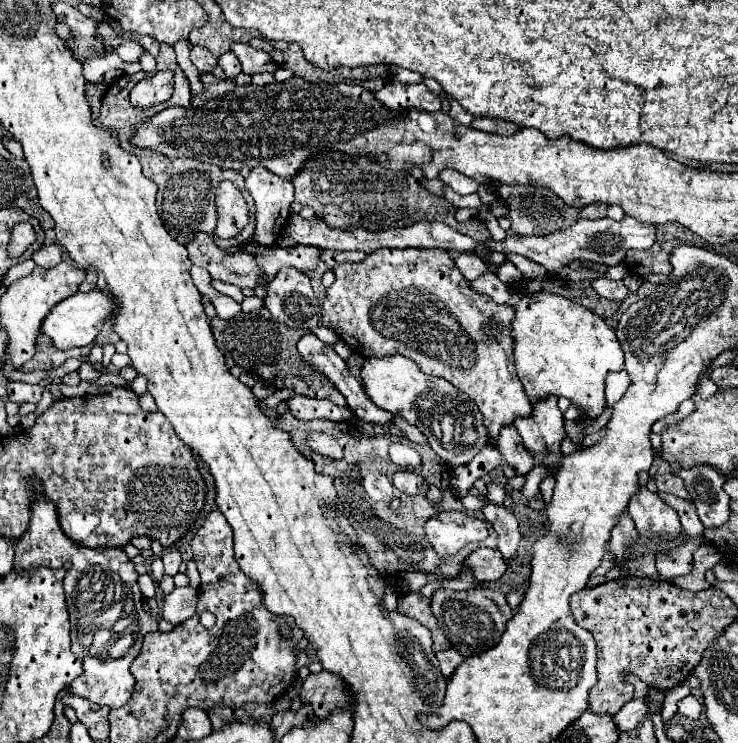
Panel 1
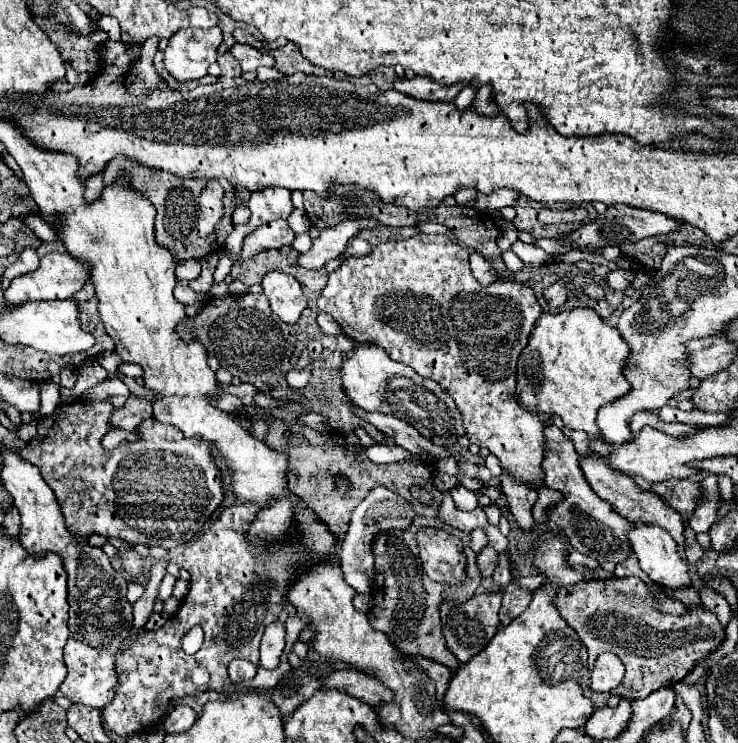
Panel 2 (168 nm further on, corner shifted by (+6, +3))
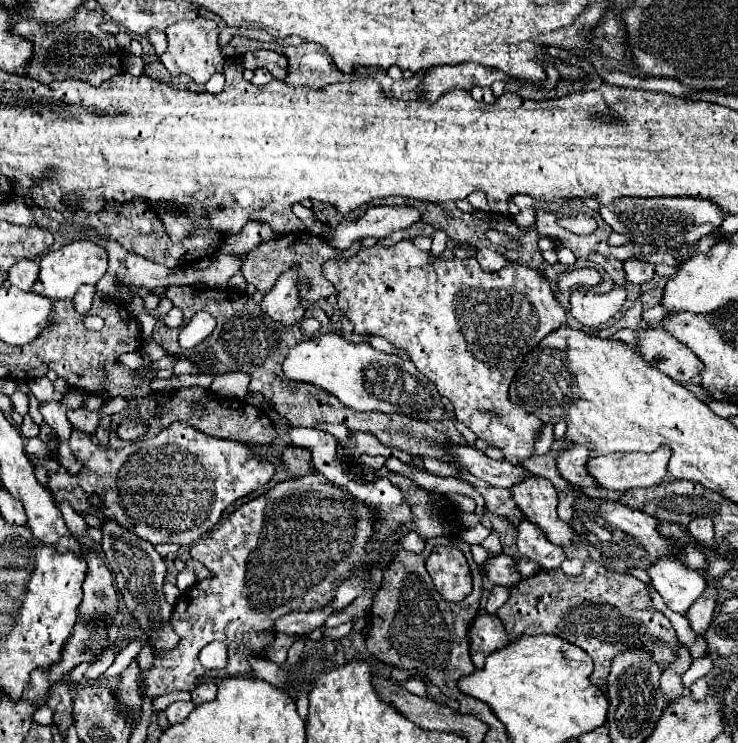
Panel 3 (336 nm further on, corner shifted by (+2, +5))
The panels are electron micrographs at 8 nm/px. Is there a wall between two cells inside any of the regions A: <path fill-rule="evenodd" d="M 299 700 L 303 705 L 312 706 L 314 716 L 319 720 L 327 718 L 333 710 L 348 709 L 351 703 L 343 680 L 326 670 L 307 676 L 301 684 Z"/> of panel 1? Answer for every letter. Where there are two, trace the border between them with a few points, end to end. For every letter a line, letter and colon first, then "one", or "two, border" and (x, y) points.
A: one

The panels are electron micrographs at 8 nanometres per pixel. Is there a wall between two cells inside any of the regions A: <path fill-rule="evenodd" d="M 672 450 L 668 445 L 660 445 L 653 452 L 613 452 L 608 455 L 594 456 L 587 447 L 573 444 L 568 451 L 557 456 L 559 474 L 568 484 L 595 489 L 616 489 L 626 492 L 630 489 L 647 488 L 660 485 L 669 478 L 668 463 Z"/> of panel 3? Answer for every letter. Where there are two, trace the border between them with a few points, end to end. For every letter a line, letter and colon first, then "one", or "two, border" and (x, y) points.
A: two, border (593, 455), (587, 461), (587, 468), (588, 472), (601, 487)

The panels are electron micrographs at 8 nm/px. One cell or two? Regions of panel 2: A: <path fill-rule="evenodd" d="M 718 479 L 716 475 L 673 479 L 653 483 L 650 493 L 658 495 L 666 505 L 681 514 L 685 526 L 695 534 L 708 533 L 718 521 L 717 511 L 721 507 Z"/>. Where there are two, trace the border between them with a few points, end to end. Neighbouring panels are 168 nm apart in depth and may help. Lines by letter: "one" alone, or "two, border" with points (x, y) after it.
A: two, border (701, 477), (703, 496), (688, 519), (688, 525)

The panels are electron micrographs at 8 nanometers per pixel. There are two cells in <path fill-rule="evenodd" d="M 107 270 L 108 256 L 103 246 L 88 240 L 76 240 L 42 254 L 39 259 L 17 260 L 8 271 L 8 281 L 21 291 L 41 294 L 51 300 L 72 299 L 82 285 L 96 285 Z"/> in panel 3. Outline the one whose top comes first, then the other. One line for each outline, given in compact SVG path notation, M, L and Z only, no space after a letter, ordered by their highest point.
M88 240L71 241L55 251L50 250L40 256L38 263L39 276L33 284L32 292L51 300L72 299L82 285L96 285L108 270L108 256L105 249Z
M21 258L9 269L8 281L11 286L18 287L21 291L32 292L39 271L38 259Z

